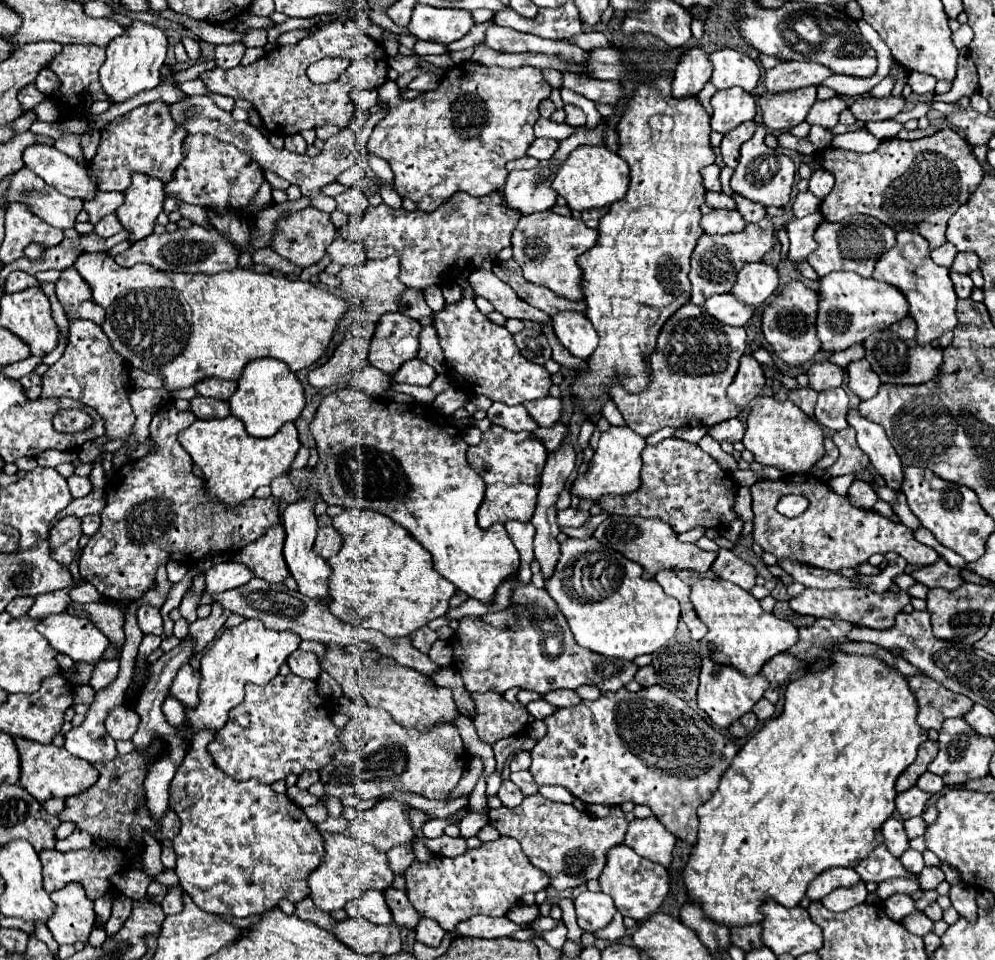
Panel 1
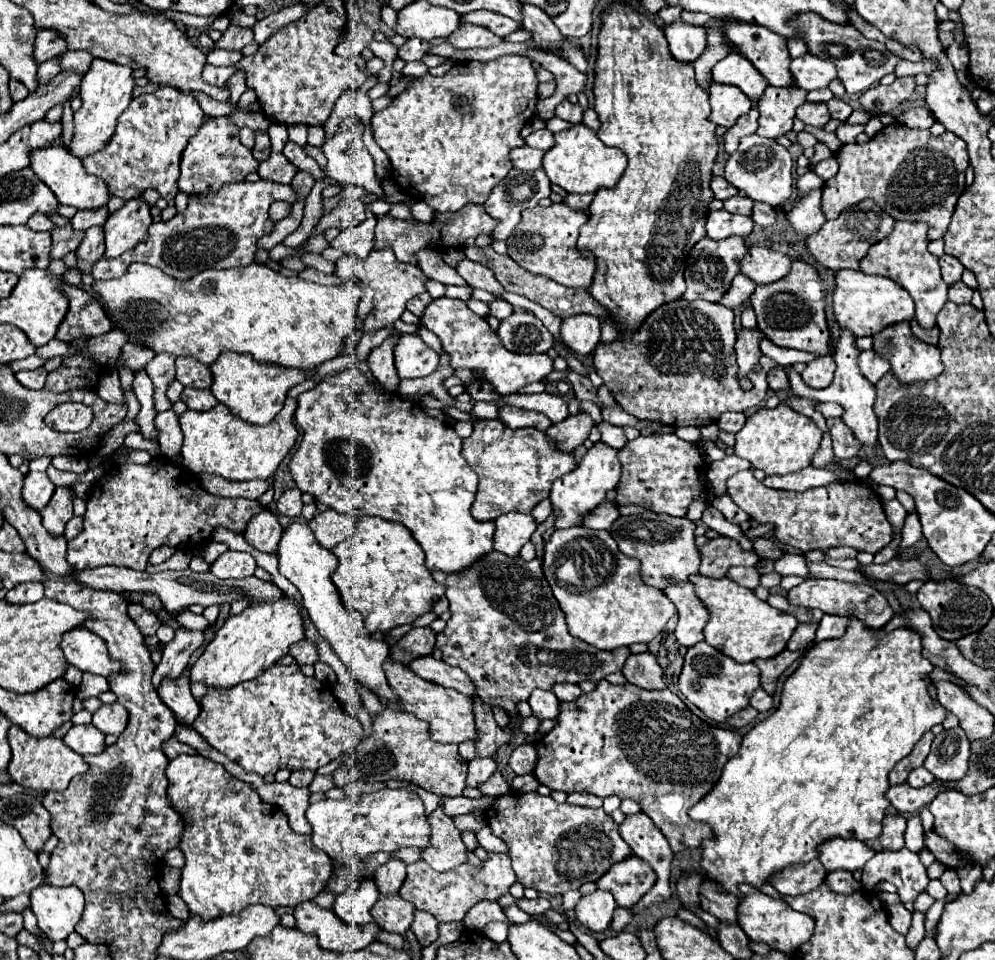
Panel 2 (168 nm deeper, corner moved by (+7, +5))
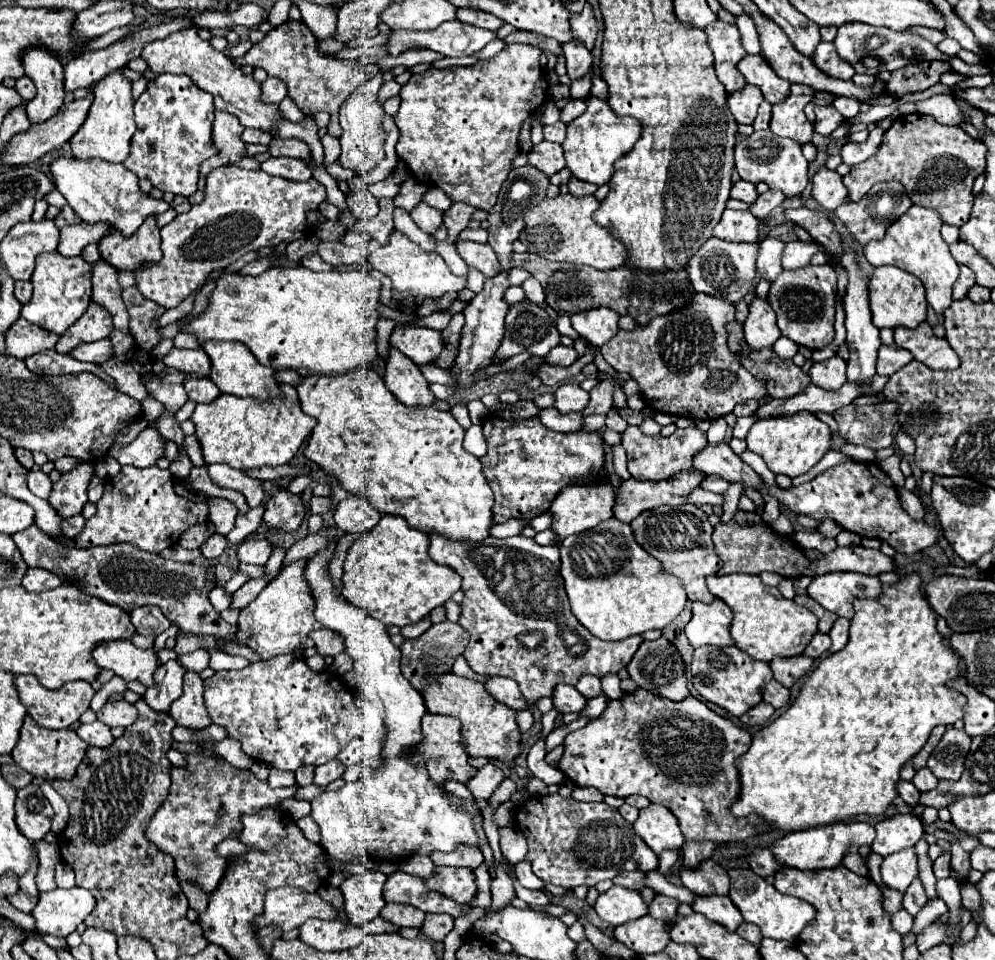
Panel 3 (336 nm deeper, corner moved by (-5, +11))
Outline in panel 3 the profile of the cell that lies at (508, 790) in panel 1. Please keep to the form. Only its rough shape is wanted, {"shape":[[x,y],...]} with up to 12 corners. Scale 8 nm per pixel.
{"shape":[[498,763],[478,769],[468,781],[474,799],[490,799],[506,779]]}

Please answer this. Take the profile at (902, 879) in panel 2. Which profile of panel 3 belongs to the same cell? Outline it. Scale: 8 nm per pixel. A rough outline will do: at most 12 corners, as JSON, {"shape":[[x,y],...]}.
{"shape":[[920,877],[904,893],[904,909],[916,915],[926,901]]}

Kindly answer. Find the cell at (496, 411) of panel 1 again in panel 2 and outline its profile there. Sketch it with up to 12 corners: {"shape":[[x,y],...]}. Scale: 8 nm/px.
{"shape":[[502,407],[500,421],[510,429],[552,425],[542,413]]}

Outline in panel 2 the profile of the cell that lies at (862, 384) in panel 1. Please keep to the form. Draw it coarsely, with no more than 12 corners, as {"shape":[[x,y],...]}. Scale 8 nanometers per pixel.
{"shape":[[862,351],[862,375],[876,385],[890,371],[884,357]]}

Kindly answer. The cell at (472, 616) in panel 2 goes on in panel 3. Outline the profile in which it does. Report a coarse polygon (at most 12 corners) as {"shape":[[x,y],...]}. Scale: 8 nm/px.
{"shape":[[444,543],[464,659],[528,705],[618,673],[640,635],[580,627],[556,545]]}

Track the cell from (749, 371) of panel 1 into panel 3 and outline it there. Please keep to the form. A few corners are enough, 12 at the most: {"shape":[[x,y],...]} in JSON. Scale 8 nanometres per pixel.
{"shape":[[766,299],[750,303],[744,337],[752,349],[772,347],[780,337]]}

